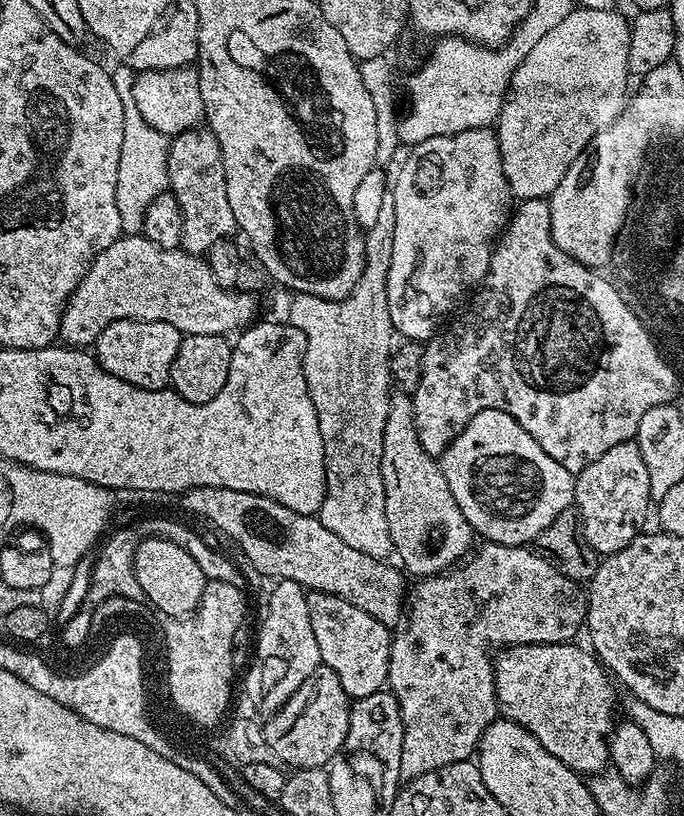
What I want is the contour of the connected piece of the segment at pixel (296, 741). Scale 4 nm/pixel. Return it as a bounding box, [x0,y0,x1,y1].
[263,663,352,770]

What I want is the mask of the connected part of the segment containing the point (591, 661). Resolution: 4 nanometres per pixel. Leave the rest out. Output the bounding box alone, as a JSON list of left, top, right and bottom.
[495,643,617,774]

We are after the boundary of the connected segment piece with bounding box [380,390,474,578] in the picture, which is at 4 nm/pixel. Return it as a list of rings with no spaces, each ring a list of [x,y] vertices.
[[[396,390],[389,395],[380,469],[386,494],[386,526],[390,526],[392,547],[395,555],[400,555],[403,571],[409,577],[423,578],[455,568],[473,551],[474,533],[462,510],[458,510],[454,494],[450,494],[450,485],[446,482],[446,474],[442,474],[439,459],[426,454],[422,442],[418,442],[409,393]]]

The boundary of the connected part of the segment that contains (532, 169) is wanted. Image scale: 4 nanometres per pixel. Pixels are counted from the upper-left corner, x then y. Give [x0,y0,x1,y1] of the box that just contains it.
[494,6,632,200]

